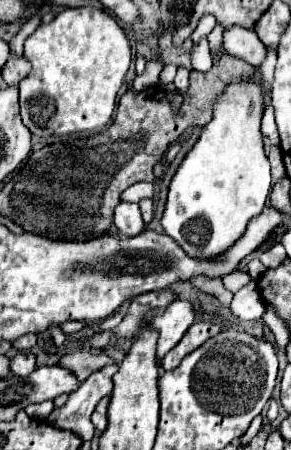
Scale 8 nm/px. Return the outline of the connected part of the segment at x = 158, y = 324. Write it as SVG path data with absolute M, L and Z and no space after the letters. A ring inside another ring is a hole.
M174 301L162 313L158 313L150 321L150 329L158 331L158 363L164 359L168 351L172 351L188 327L194 323L194 311L188 301Z

